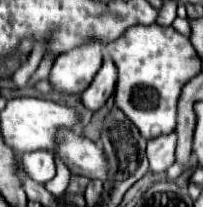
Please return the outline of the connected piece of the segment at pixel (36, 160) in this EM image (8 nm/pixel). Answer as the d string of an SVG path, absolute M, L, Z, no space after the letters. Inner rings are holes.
M50 150L26 152L26 154L22 154L22 162L24 162L24 168L28 170L30 178L34 178L36 182L44 184L44 182L52 180L56 174L54 152L50 152Z

